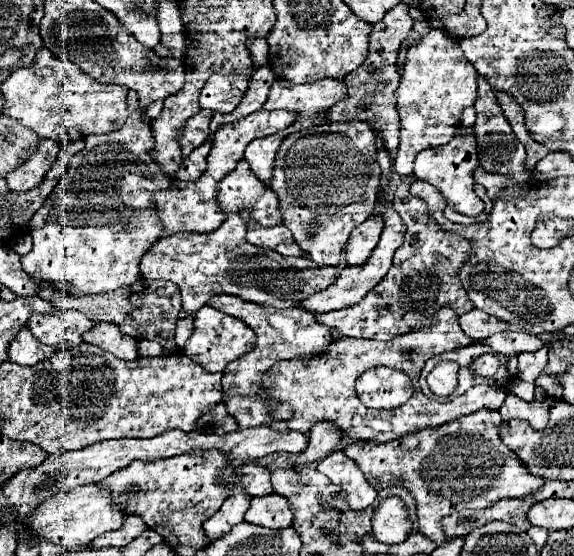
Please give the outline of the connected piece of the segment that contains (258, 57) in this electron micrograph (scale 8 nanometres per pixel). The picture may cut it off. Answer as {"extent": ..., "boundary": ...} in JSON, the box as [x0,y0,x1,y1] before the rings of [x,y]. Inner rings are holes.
{"extent":[246,37,268,67],"boundary":[[[248,37],[246,43],[248,43],[248,51],[254,67],[262,67],[264,63],[268,63],[268,45],[264,37]]]}

